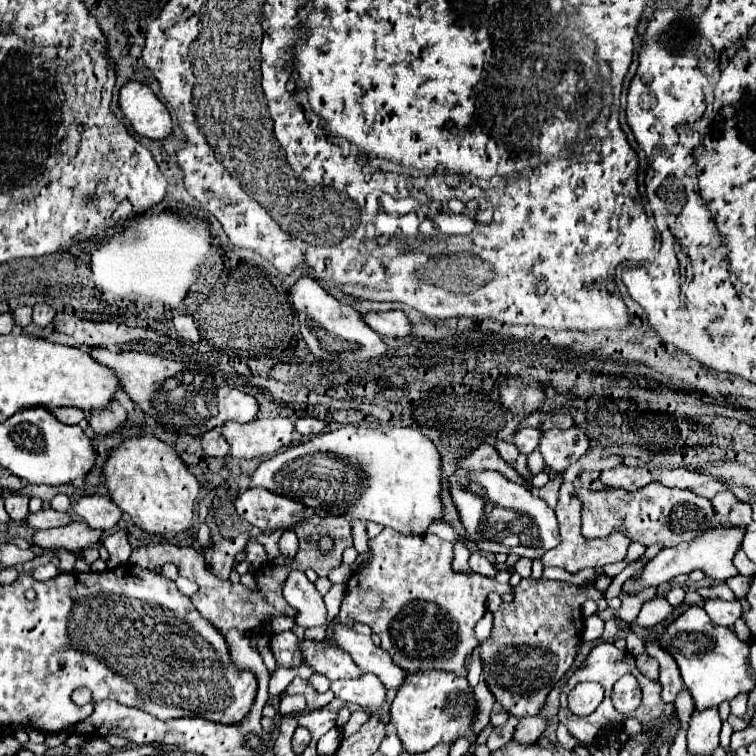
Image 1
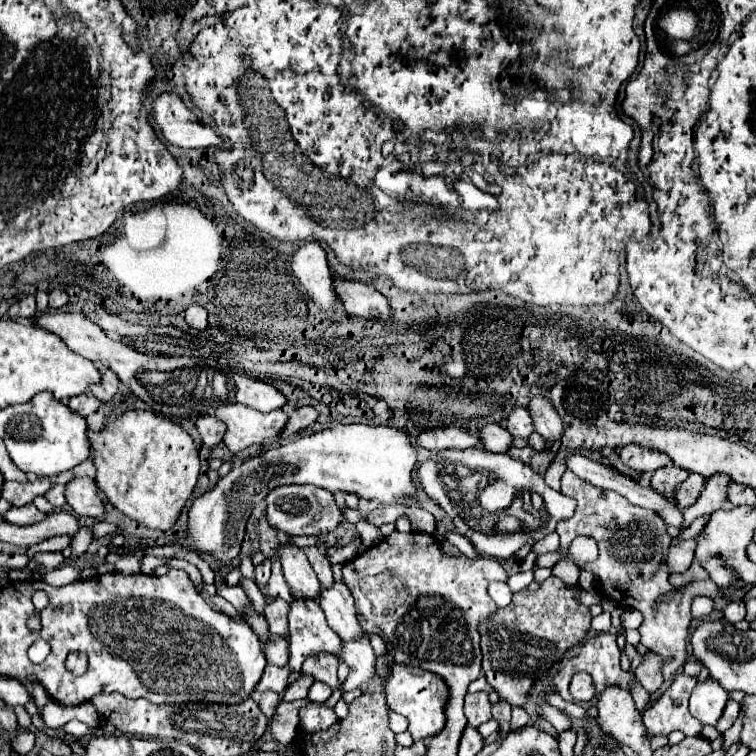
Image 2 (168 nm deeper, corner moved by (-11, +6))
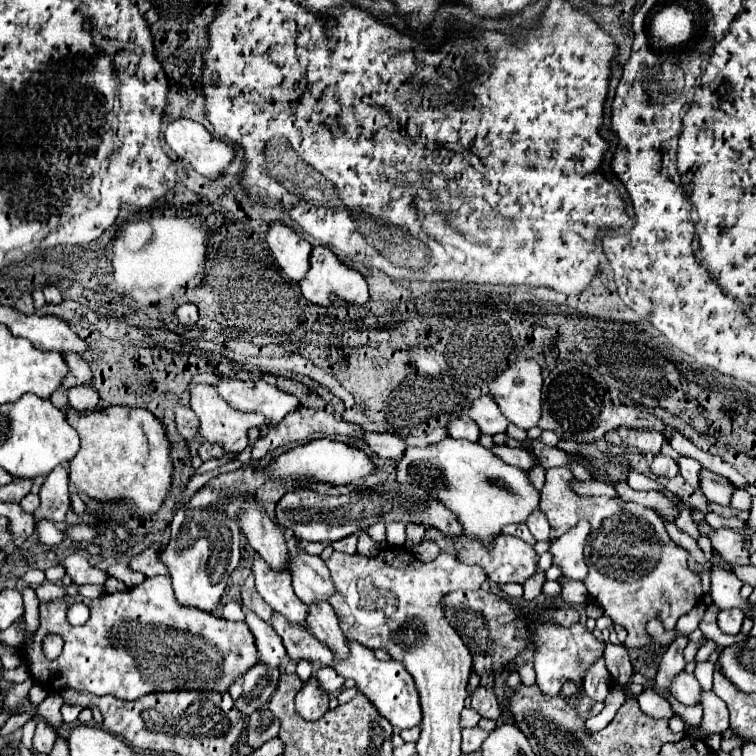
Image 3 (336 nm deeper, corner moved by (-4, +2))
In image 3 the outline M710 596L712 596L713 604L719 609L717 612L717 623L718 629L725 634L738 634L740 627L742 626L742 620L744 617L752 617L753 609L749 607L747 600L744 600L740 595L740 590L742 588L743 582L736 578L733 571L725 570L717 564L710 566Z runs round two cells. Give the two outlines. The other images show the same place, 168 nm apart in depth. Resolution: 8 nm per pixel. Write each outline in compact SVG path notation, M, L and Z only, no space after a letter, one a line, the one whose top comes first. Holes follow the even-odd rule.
M717 564L710 566L710 596L718 609L738 608L745 617L752 617L753 609L740 595L743 582L736 578L733 571L725 570Z
M738 608L719 609L717 612L718 629L725 634L738 634L744 620L745 613Z

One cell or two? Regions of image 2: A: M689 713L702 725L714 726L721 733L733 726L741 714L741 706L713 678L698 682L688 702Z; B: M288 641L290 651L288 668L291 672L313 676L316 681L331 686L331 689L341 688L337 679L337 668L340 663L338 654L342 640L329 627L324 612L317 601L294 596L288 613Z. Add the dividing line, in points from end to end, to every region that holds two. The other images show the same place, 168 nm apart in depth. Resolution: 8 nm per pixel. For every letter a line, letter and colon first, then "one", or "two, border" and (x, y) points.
A: two, border (729, 698), (724, 703), (714, 726)
B: two, border (337, 657), (326, 652), (310, 654), (302, 662), (301, 672)

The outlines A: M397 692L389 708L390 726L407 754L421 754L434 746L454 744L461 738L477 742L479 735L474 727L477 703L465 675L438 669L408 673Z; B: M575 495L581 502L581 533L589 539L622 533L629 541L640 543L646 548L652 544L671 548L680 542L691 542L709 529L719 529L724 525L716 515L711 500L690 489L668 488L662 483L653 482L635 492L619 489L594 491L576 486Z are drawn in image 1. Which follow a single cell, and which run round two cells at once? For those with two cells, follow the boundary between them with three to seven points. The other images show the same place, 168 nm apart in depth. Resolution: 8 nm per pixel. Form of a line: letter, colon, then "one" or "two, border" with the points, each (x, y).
A: one
B: one

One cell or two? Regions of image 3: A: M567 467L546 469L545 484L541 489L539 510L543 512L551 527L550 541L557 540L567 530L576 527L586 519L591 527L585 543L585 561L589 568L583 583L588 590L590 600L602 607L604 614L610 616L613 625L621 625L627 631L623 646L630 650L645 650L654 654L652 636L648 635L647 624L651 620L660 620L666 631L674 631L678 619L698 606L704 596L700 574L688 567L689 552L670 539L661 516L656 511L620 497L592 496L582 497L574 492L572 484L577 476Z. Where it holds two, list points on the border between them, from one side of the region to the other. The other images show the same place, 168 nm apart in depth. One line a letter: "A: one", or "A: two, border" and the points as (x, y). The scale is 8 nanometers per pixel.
A: one

